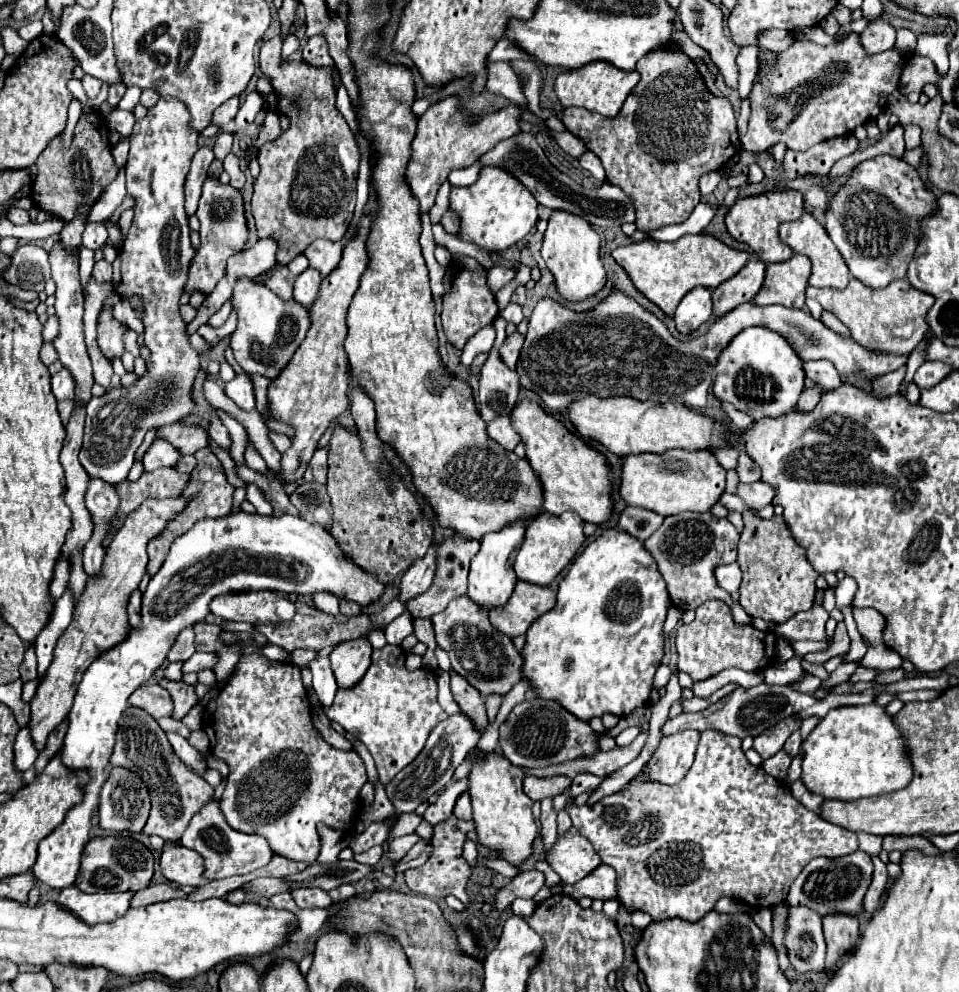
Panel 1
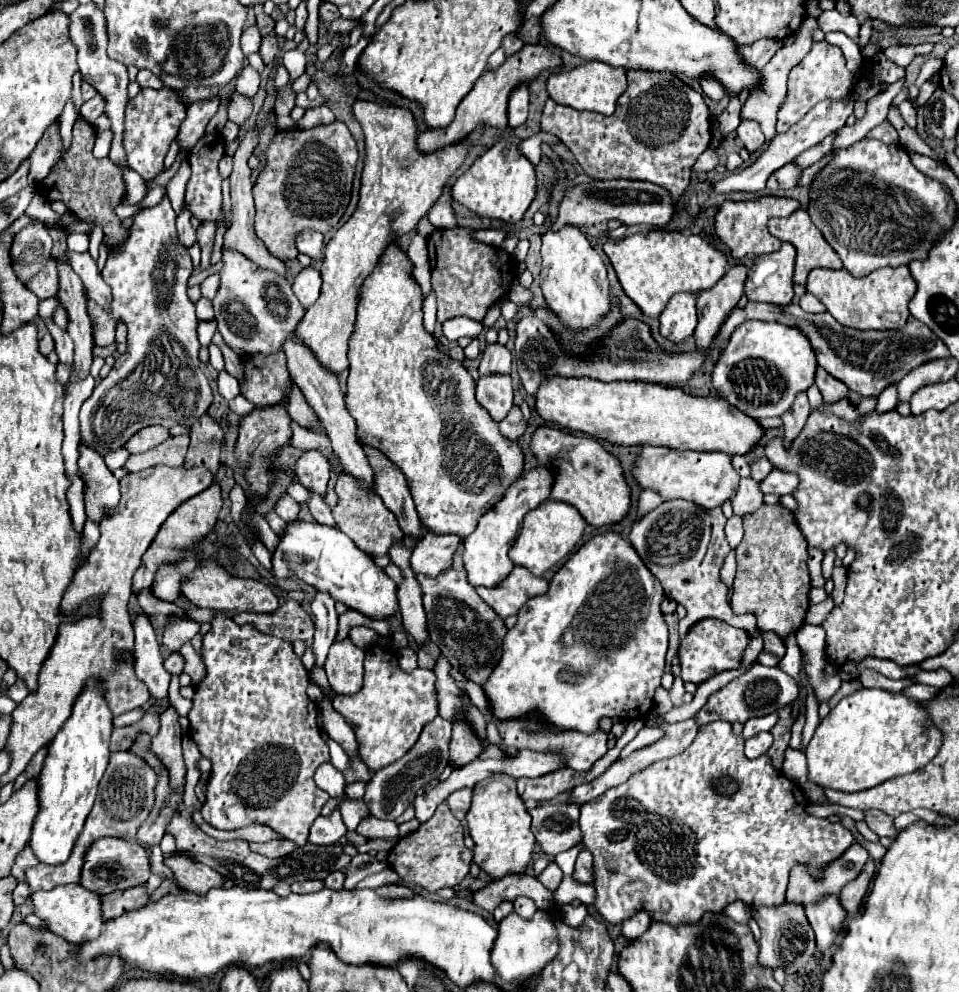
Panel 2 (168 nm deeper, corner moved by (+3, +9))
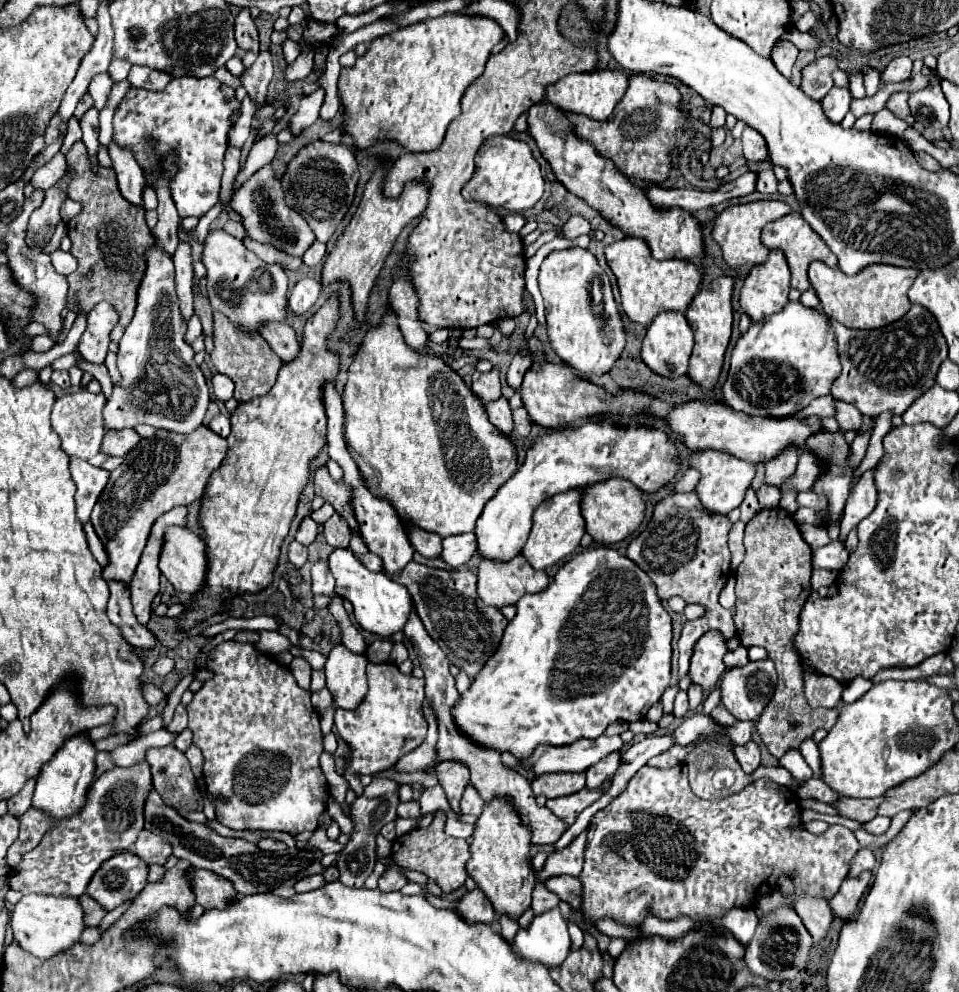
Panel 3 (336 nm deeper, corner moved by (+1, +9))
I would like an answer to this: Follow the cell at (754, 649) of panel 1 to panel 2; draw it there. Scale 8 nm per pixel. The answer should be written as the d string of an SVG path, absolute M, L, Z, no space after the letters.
M702 620L698 622L682 640L678 656L680 656L680 664L682 664L682 674L680 678L684 682L694 682L694 684L702 684L704 680L708 680L710 676L724 672L724 670L732 670L732 668L740 668L740 658L744 648L748 646L748 634L744 630L732 628L720 620Z

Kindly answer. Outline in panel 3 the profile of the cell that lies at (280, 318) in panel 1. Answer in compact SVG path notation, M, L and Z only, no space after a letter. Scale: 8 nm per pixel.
M214 230L204 242L202 254L204 266L208 270L208 300L216 312L222 312L232 324L246 334L258 334L264 324L284 322L288 314L288 276L282 266L266 264L254 252L244 248L244 244L226 234L224 230Z

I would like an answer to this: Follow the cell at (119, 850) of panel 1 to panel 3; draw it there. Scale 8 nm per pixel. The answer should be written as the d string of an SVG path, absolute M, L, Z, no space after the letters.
M118 852L106 860L88 884L88 894L106 910L138 896L146 886L148 866L134 852Z

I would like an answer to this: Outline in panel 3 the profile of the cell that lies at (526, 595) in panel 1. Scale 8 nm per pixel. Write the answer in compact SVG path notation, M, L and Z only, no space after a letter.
M518 556L510 562L482 560L478 568L478 596L494 608L514 606L528 592L548 588L546 572L530 568L526 558Z

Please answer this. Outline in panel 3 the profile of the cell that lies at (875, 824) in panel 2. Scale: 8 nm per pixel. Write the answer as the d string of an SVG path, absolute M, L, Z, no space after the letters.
M840 798L834 808L840 816L858 820L858 822L870 822L876 816L876 808L882 802L882 798L868 798L868 800L856 800L856 798Z

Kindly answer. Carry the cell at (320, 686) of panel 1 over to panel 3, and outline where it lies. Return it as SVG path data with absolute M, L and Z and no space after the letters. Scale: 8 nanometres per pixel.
M318 560L312 566L312 592L322 596L334 594L334 576L326 568L326 560Z

